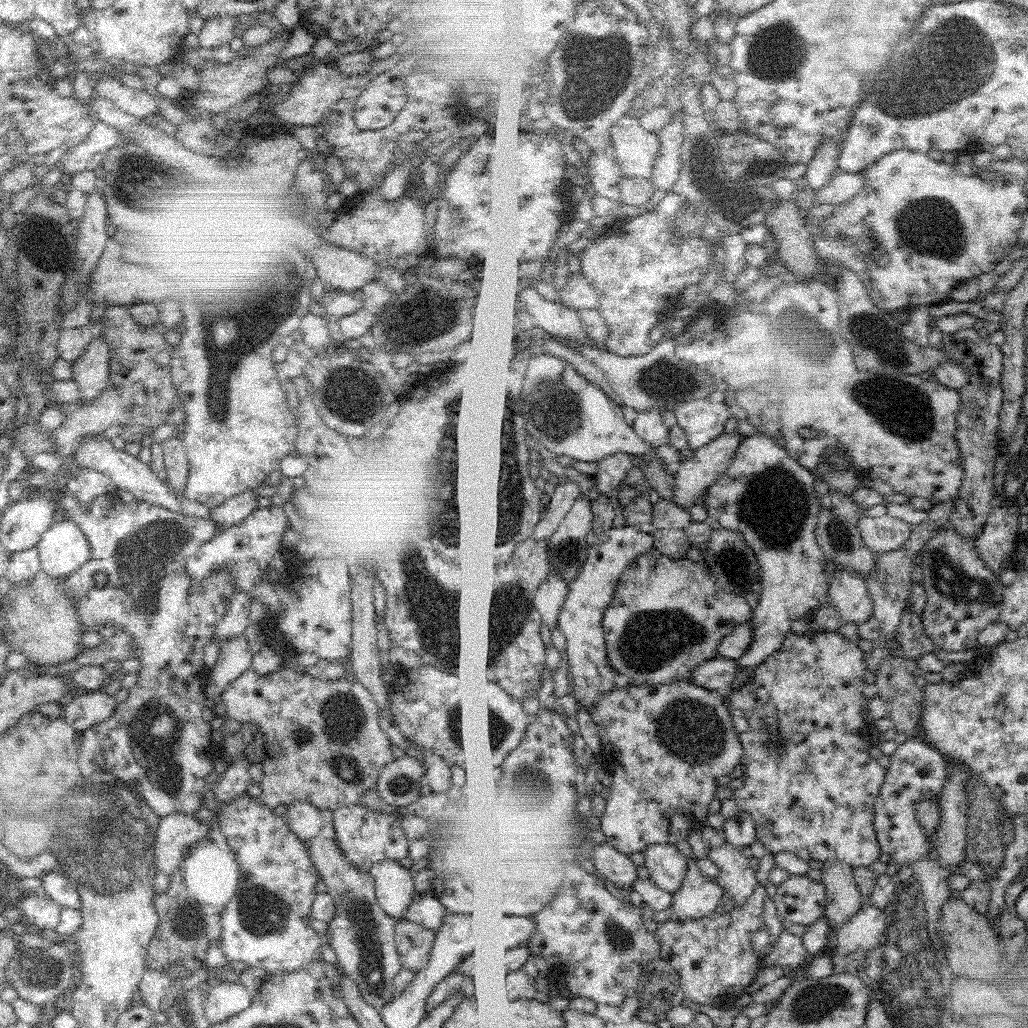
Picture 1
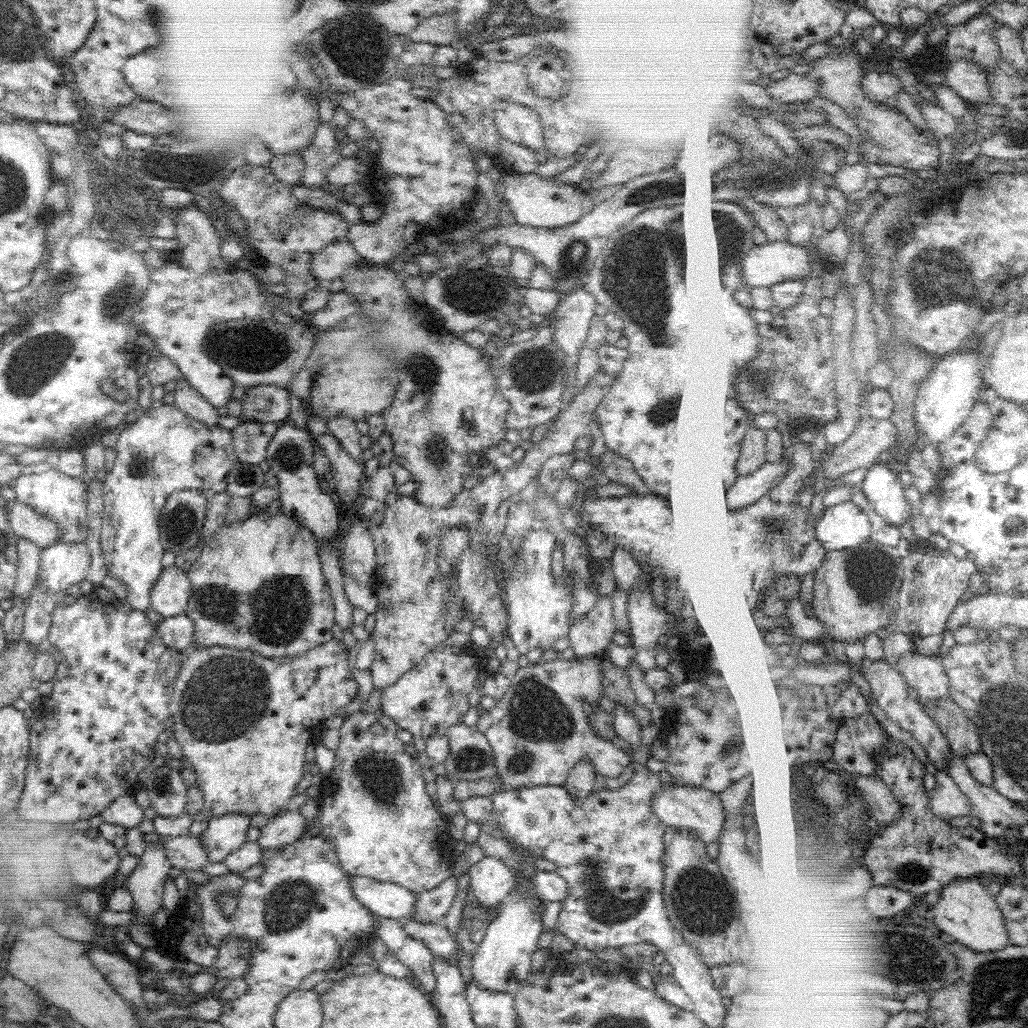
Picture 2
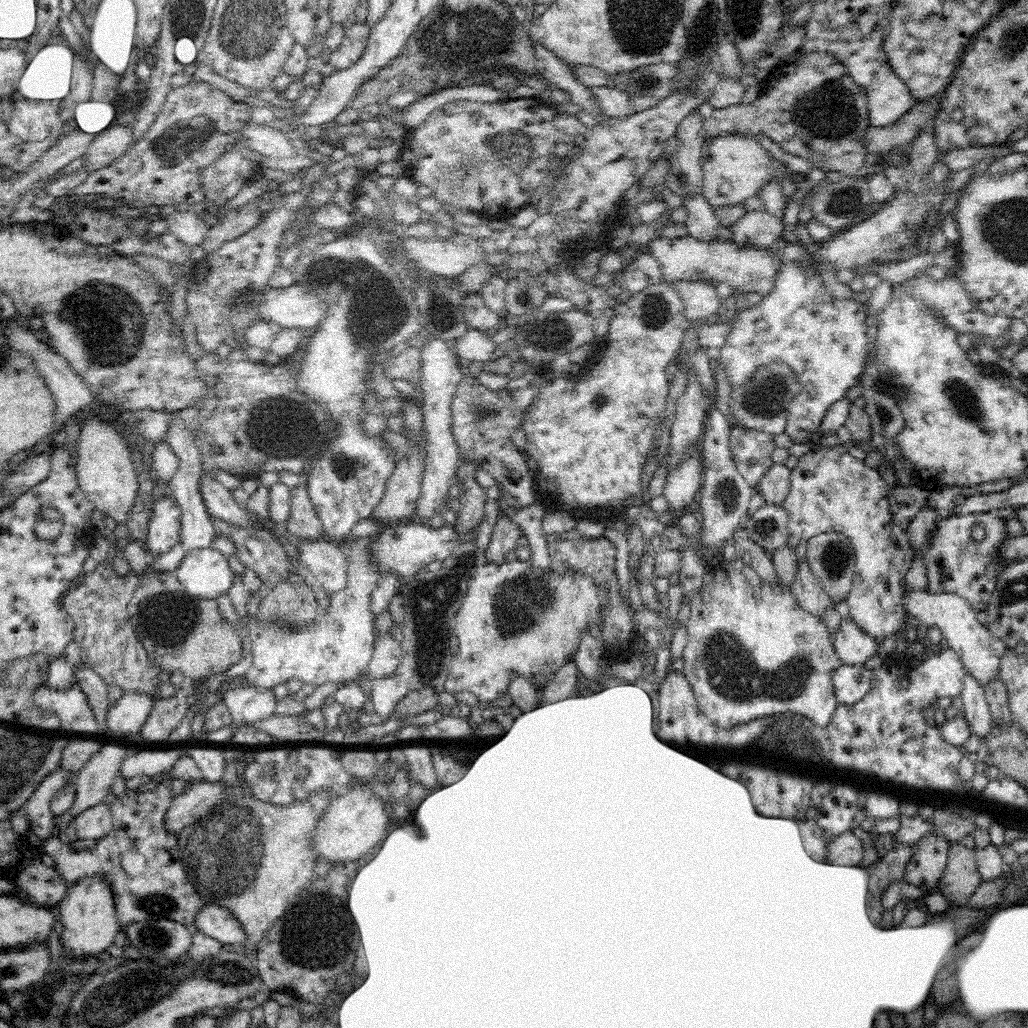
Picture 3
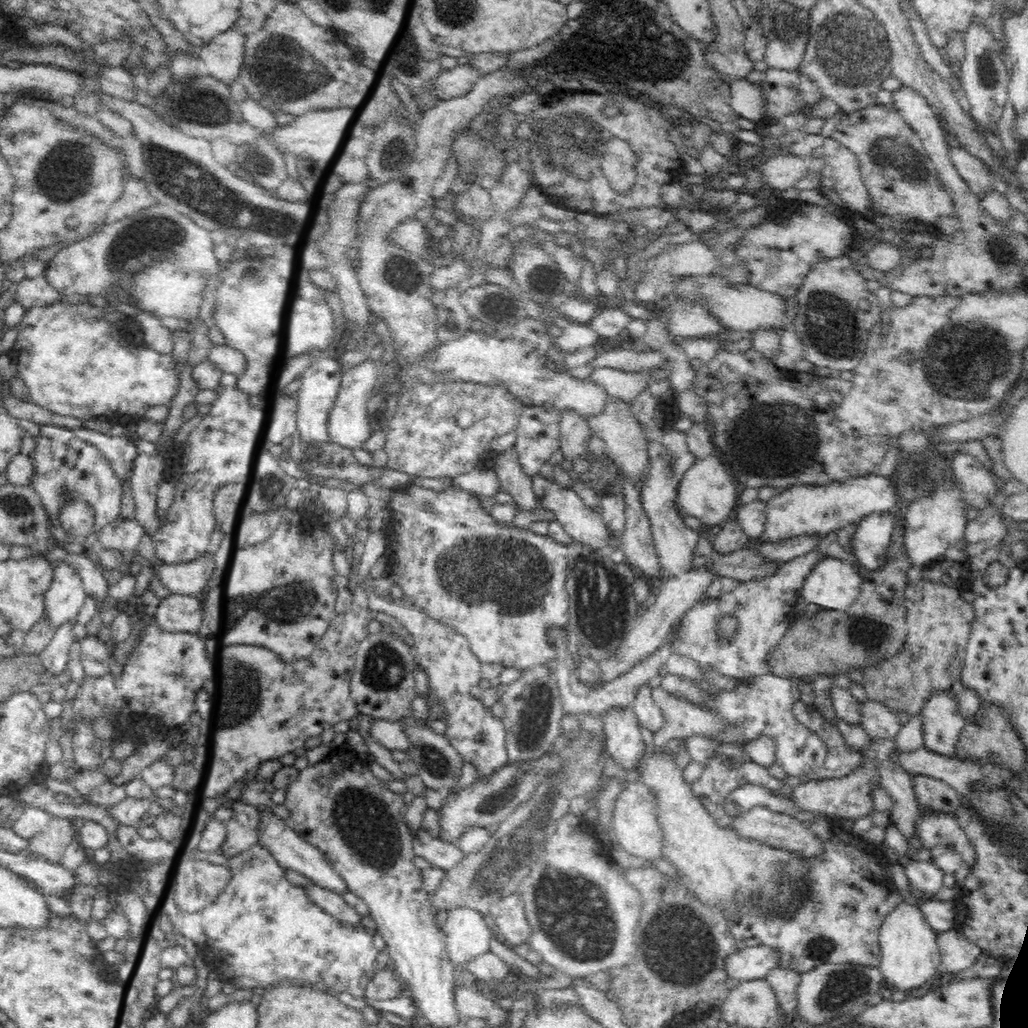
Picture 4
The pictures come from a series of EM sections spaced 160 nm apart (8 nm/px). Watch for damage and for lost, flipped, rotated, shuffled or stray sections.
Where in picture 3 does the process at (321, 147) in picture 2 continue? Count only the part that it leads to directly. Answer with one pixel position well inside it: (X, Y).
(702, 223)

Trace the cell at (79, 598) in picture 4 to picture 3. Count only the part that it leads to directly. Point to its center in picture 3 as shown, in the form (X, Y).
(982, 653)

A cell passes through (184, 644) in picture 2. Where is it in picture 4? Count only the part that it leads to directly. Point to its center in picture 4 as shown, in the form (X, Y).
(177, 613)

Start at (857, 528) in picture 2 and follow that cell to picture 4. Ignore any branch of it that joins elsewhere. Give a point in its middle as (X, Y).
(832, 585)

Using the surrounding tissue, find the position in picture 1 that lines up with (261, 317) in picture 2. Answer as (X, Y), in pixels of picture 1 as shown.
(664, 349)

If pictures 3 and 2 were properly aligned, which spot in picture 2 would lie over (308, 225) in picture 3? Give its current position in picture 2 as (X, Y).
(726, 178)

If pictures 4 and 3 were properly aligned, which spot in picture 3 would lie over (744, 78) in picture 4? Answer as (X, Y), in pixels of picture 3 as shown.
(352, 64)

